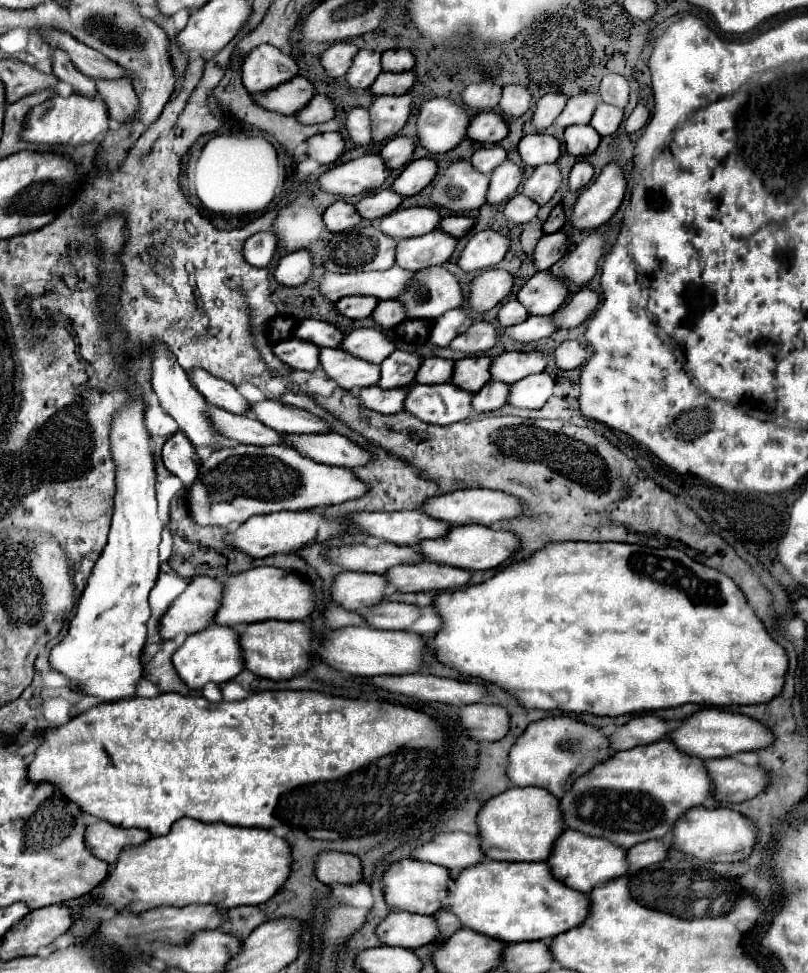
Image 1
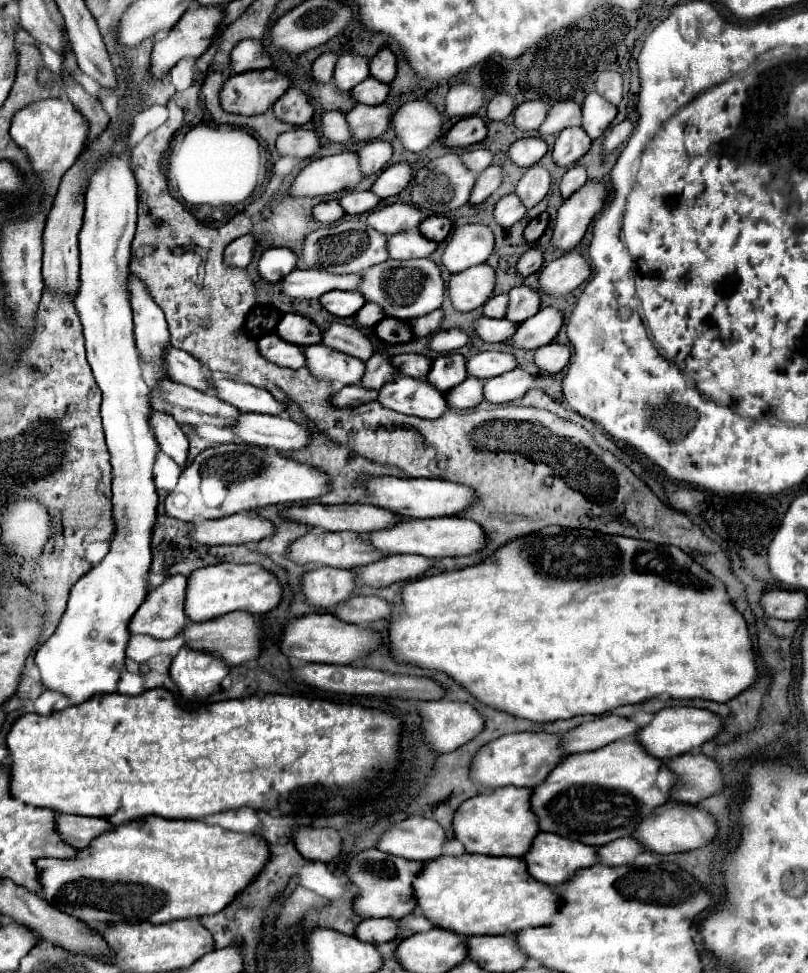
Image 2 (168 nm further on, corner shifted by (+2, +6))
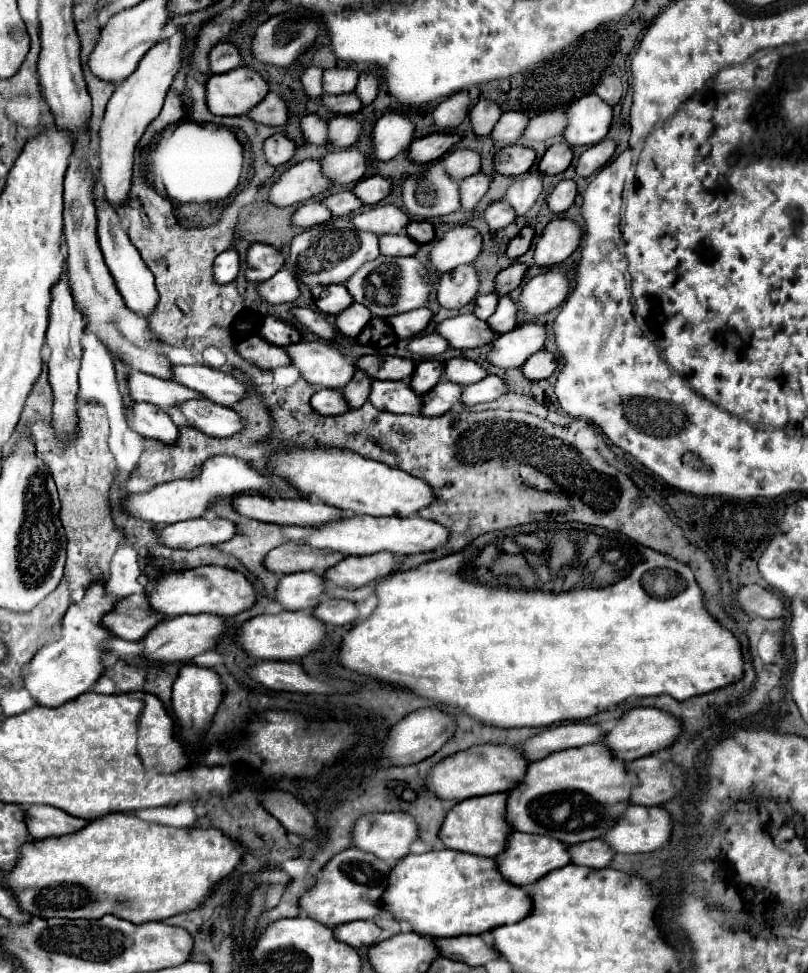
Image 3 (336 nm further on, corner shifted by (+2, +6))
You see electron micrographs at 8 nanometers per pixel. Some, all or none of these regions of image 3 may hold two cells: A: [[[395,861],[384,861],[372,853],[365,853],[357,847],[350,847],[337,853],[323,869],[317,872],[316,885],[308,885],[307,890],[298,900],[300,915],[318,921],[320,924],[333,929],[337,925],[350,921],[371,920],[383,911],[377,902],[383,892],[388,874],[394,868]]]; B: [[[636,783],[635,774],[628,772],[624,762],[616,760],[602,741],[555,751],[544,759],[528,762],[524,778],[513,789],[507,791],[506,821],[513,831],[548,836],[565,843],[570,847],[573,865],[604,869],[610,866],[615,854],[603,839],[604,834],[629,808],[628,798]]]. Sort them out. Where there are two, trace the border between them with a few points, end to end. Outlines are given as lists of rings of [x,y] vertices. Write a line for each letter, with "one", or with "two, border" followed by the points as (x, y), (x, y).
A: one
B: two, border (602, 838), (584, 840), (581, 843), (574, 843), (569, 846)

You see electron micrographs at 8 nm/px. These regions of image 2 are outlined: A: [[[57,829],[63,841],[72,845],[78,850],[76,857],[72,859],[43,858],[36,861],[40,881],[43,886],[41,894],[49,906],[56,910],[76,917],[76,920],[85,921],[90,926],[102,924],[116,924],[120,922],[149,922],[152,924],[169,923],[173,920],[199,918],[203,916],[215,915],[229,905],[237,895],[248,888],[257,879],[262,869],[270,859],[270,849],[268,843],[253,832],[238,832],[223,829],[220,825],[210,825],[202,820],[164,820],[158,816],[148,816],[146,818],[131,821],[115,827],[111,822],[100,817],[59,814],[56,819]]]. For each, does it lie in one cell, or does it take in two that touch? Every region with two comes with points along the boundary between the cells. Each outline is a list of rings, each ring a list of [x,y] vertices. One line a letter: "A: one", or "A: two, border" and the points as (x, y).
A: two, border (115, 829), (103, 832), (96, 836), (86, 848), (78, 850)

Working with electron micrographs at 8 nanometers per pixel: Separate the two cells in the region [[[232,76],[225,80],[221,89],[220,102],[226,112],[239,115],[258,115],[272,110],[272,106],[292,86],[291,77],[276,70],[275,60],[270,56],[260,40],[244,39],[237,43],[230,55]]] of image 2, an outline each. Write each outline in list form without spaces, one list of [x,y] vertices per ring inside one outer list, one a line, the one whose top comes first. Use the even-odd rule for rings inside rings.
[[[244,39],[237,43],[231,50],[230,60],[233,74],[275,68],[275,60],[256,39]]]
[[[276,68],[263,69],[262,71],[248,71],[246,73],[232,74],[225,80],[221,89],[220,102],[226,112],[239,113],[239,115],[258,115],[272,110],[272,106],[292,86],[291,77],[276,70]]]

